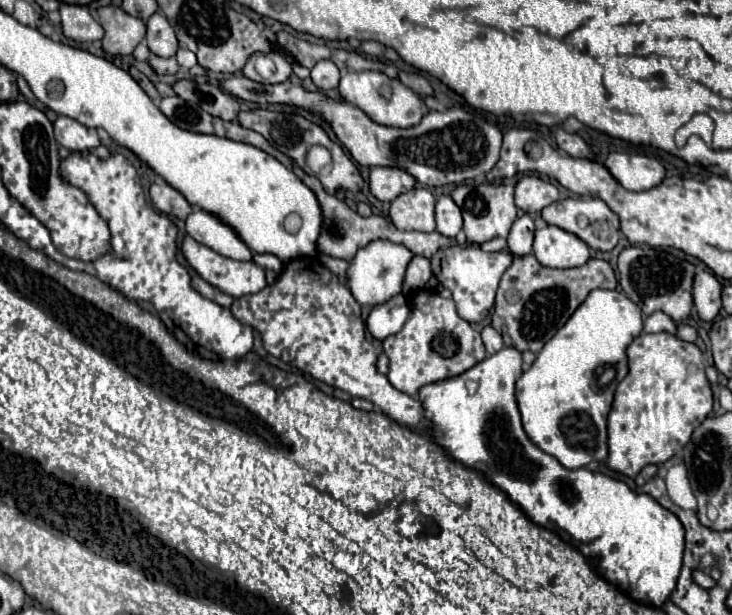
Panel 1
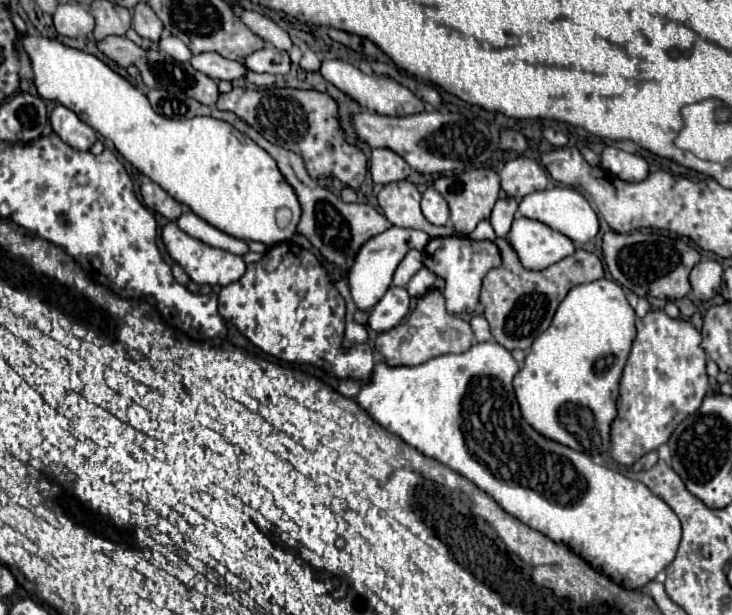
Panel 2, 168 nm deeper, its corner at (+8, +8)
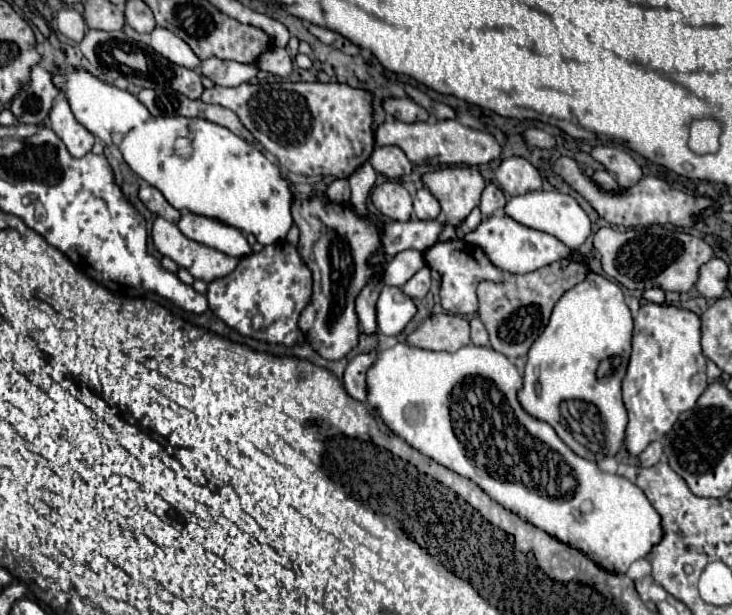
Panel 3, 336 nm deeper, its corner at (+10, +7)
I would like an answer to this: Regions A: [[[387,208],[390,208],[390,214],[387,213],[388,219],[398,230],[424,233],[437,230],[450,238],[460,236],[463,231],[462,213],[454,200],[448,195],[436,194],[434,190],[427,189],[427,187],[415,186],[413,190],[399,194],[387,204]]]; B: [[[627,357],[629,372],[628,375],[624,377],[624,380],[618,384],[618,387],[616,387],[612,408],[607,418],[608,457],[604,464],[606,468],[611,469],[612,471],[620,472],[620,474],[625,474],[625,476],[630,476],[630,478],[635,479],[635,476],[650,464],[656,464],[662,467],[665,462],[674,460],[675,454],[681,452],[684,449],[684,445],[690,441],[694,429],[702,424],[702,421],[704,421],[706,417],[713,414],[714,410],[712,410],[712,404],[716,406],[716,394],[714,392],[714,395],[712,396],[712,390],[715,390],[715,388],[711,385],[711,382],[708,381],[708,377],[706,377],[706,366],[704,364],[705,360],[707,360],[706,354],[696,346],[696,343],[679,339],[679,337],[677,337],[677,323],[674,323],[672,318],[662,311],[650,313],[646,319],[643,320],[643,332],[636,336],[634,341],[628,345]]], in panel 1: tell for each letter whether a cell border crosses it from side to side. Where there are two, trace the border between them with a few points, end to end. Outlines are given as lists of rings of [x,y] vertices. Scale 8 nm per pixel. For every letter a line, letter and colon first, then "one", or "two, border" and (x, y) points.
A: two, border (438, 194), (434, 203), (434, 223), (436, 229)
B: two, border (643, 332), (668, 331), (676, 335)

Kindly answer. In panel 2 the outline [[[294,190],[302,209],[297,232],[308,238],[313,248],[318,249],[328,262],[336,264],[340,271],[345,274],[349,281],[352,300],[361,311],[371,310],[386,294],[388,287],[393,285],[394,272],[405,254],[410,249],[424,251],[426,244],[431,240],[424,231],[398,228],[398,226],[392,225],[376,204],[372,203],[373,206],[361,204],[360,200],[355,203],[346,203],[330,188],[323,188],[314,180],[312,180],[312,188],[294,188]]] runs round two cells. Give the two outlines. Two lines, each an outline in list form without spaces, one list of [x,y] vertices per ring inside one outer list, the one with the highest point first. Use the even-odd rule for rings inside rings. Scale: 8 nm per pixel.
[[[312,180],[312,188],[294,188],[294,190],[302,209],[297,232],[308,238],[313,248],[318,249],[328,262],[336,264],[345,276],[350,273],[360,247],[370,238],[392,227],[392,223],[387,220],[376,204],[372,203],[373,206],[361,204],[360,200],[346,203],[330,188],[323,188],[314,180]]]
[[[394,225],[382,232],[382,234],[367,240],[358,250],[354,263],[352,263],[351,271],[346,275],[352,300],[354,300],[353,302],[358,309],[367,312],[371,310],[386,294],[388,287],[393,285],[394,272],[405,254],[410,249],[424,251],[426,244],[430,240],[430,236],[424,231],[398,228],[398,226]]]

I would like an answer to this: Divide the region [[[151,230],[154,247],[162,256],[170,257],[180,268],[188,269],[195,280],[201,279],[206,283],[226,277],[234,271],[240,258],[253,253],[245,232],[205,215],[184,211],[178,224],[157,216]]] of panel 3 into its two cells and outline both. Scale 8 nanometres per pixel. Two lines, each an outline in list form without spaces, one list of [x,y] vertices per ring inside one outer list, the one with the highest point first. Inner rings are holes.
[[[184,211],[178,227],[186,237],[239,260],[253,253],[245,232],[213,217]]]
[[[155,217],[151,230],[154,247],[162,256],[170,257],[180,268],[188,269],[195,280],[201,279],[209,283],[216,278],[226,277],[228,273],[234,271],[239,263],[237,257],[230,257],[227,253],[222,253],[222,251],[217,251],[216,249],[212,249],[212,247],[207,247],[206,245],[202,245],[202,243],[192,241],[192,239],[186,237],[186,235],[180,231],[176,223],[172,223],[163,217]]]

